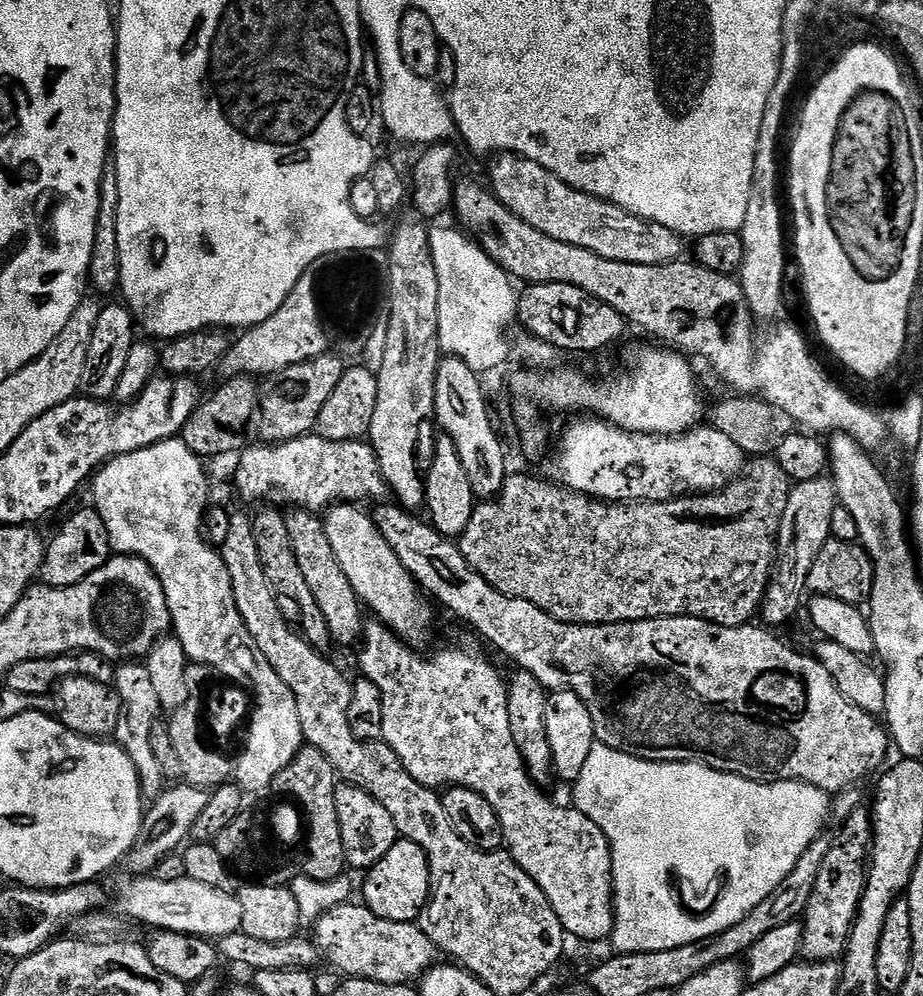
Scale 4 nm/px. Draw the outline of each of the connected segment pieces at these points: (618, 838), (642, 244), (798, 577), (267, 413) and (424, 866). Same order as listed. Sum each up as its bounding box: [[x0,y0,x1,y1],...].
[[574,743,830,953],[488,152,686,264],[760,476,838,628],[259,354,345,444],[363,838,432,923]]

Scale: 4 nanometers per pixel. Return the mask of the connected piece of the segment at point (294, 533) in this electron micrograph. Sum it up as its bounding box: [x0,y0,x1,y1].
[285,509,364,646]

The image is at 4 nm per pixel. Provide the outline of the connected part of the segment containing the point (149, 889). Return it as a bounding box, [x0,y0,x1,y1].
[120,875,242,938]

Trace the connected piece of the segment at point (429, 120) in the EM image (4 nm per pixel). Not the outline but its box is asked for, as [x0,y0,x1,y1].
[378,20,456,146]

